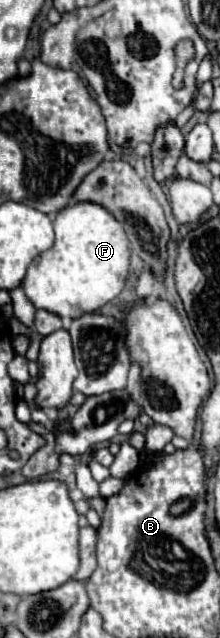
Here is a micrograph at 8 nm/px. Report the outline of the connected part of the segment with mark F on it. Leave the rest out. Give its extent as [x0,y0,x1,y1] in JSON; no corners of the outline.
[21,203,129,319]

